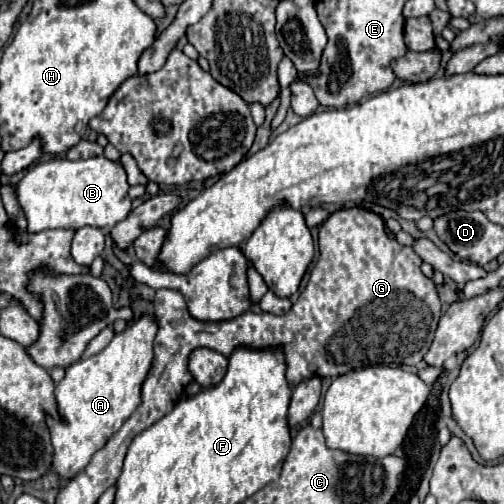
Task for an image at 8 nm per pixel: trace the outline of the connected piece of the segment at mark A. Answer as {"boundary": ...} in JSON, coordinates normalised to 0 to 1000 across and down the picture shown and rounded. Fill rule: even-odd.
{"boundary":[[[280,623],[244,659],[228,663],[208,694],[173,714],[157,714],[129,734],[129,750],[109,770],[109,794],[129,841],[93,829],[109,889],[105,929],[129,952],[165,933],[181,917],[185,901],[212,881],[212,873],[276,806],[280,766],[304,726],[308,659],[312,631]]]}

